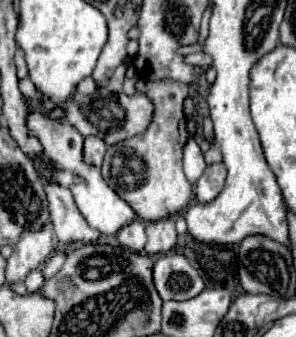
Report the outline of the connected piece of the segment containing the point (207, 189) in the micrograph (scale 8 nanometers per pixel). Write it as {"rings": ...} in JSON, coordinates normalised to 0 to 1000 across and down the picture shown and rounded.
{"rings":[[[716,484],[696,496],[689,519],[662,537],[655,549],[655,573],[669,602],[709,602],[736,585],[736,573],[750,567],[764,537],[764,496],[750,484]]]}

